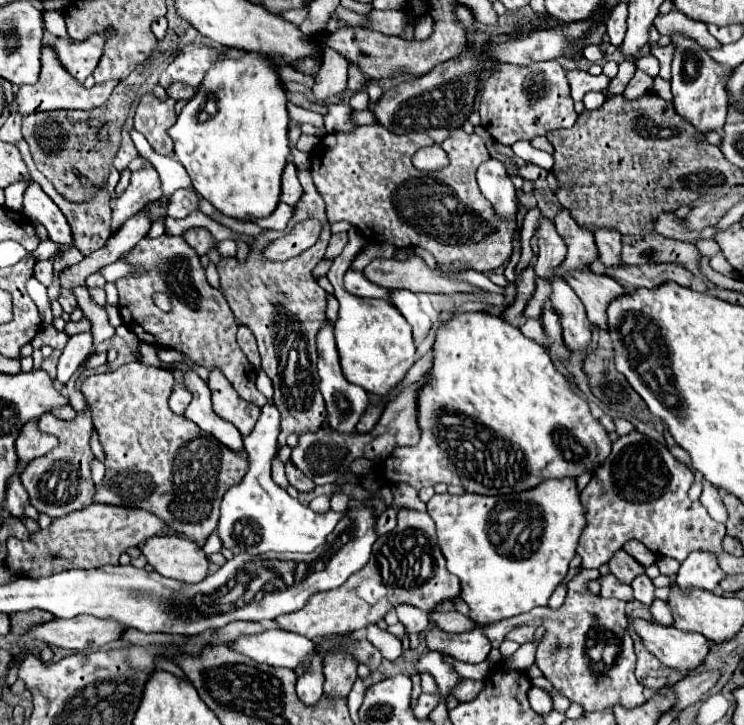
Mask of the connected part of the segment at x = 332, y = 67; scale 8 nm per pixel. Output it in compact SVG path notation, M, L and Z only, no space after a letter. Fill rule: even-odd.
M324 48L323 65L312 87L314 103L321 98L338 95L347 88L348 63L332 48Z

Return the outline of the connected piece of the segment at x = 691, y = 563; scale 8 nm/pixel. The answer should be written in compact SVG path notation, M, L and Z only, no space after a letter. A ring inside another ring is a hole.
M694 550L694 554L688 554L680 564L676 584L680 588L714 590L724 576L726 574L722 574L716 554L710 554L710 550Z

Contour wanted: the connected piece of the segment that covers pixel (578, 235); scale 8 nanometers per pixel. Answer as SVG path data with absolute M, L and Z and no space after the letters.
M566 208L560 210L554 218L554 224L556 224L558 234L564 238L566 246L568 246L566 260L555 269L556 275L563 275L592 264L594 258L598 256L594 238L588 230L582 230L578 226L578 222L574 222L574 218L570 218L570 210L566 210Z

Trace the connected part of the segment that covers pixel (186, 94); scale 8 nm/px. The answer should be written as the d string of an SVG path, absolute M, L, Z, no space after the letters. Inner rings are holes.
M174 82L170 88L166 88L166 92L168 92L168 96L174 98L174 100L190 100L190 98L194 96L194 88L184 86L184 84L180 84L180 82Z

